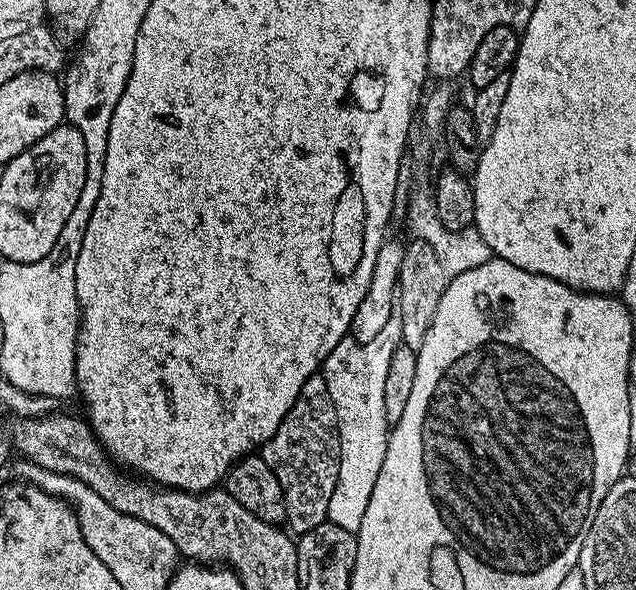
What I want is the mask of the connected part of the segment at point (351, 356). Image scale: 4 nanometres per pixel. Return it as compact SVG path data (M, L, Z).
M395 319L386 325L369 343L360 343L348 335L333 347L325 359L321 376L329 389L339 420L339 474L337 487L333 487L333 499L329 499L327 520L345 531L358 534L361 519L365 519L365 507L369 507L369 495L377 483L381 463L385 463L389 426L385 419L384 388L389 361L401 345L401 323Z

